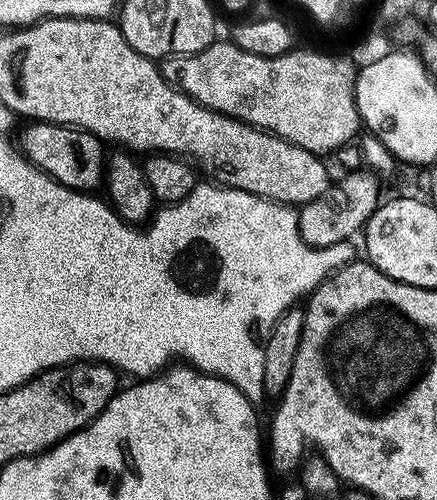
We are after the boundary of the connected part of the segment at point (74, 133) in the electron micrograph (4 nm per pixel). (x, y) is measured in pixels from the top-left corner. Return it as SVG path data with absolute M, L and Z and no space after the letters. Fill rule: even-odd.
M32 122L27 126L29 128L21 134L20 140L18 136L18 147L33 168L40 169L62 186L75 188L78 192L91 193L96 187L101 187L106 171L106 151L99 136L67 124Z

